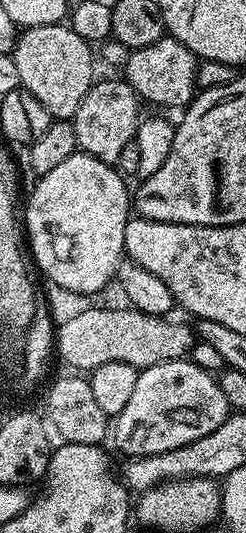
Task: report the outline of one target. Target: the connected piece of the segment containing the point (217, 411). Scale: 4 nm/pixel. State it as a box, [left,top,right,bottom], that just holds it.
[111,359,230,459]

